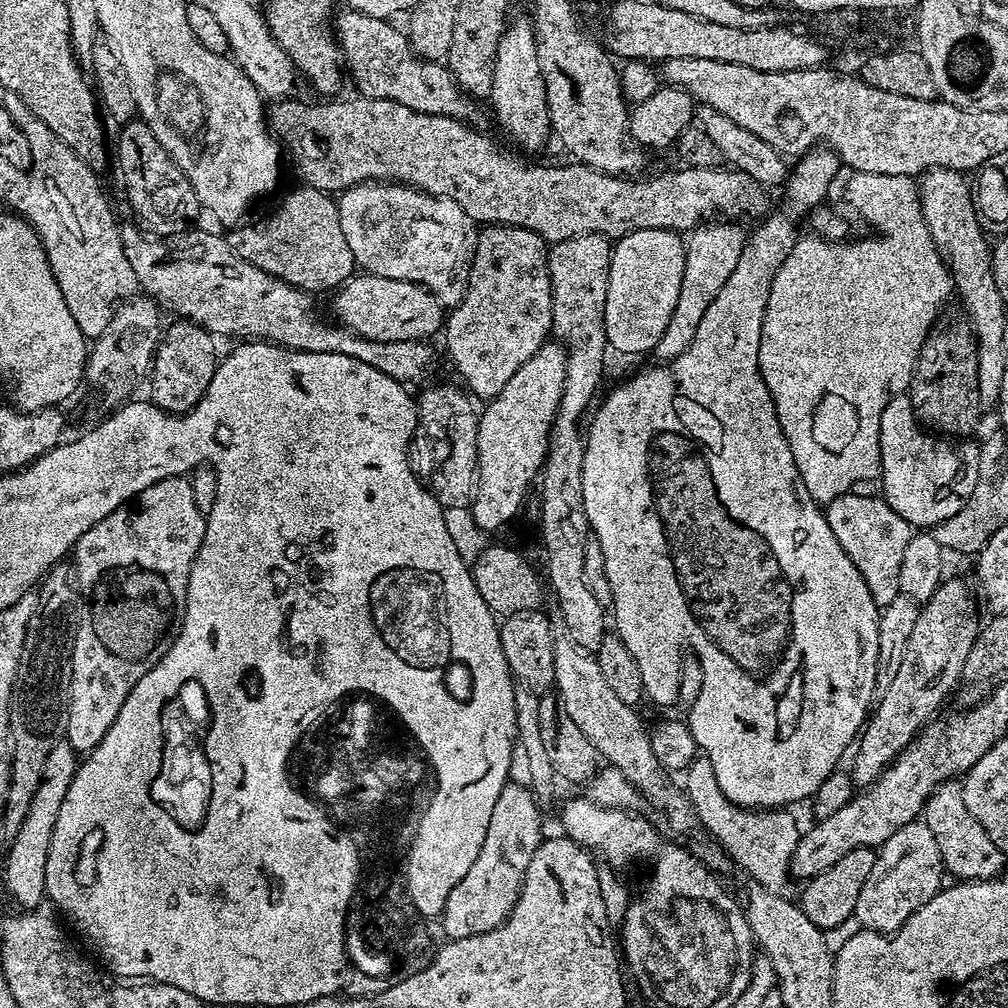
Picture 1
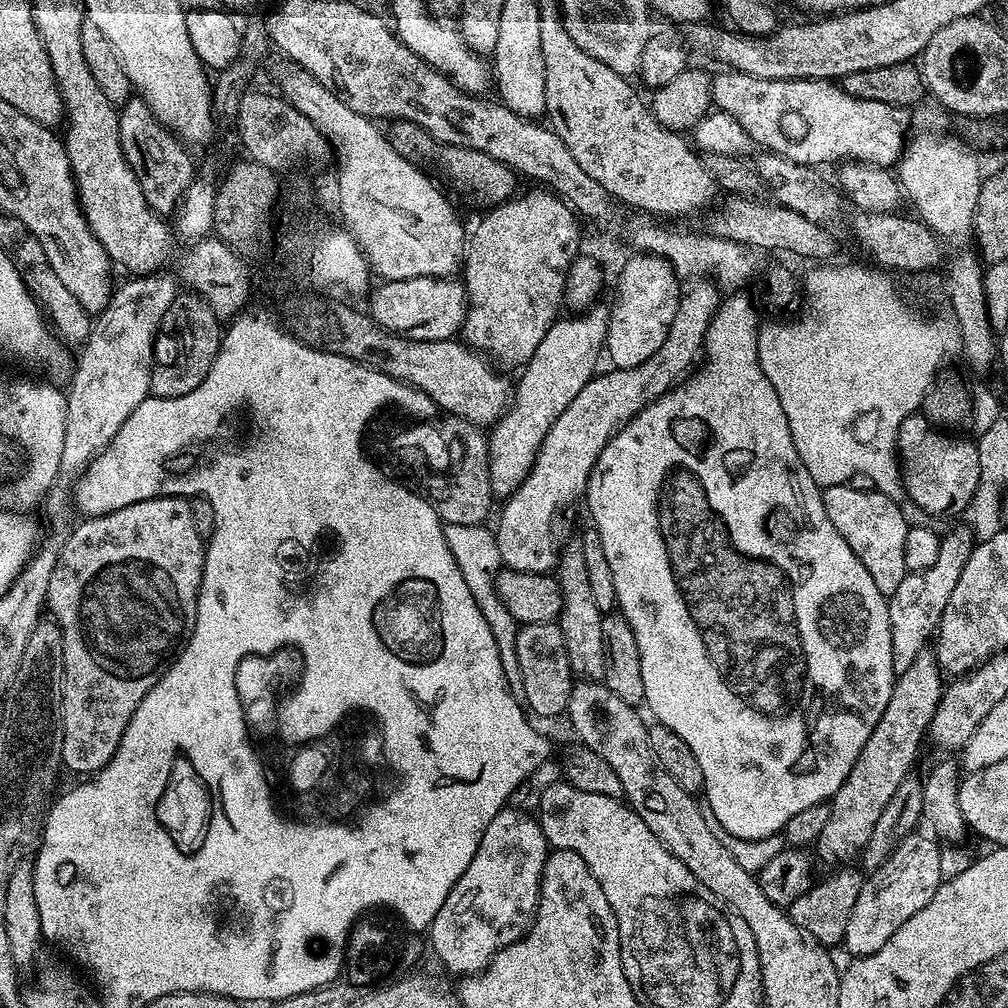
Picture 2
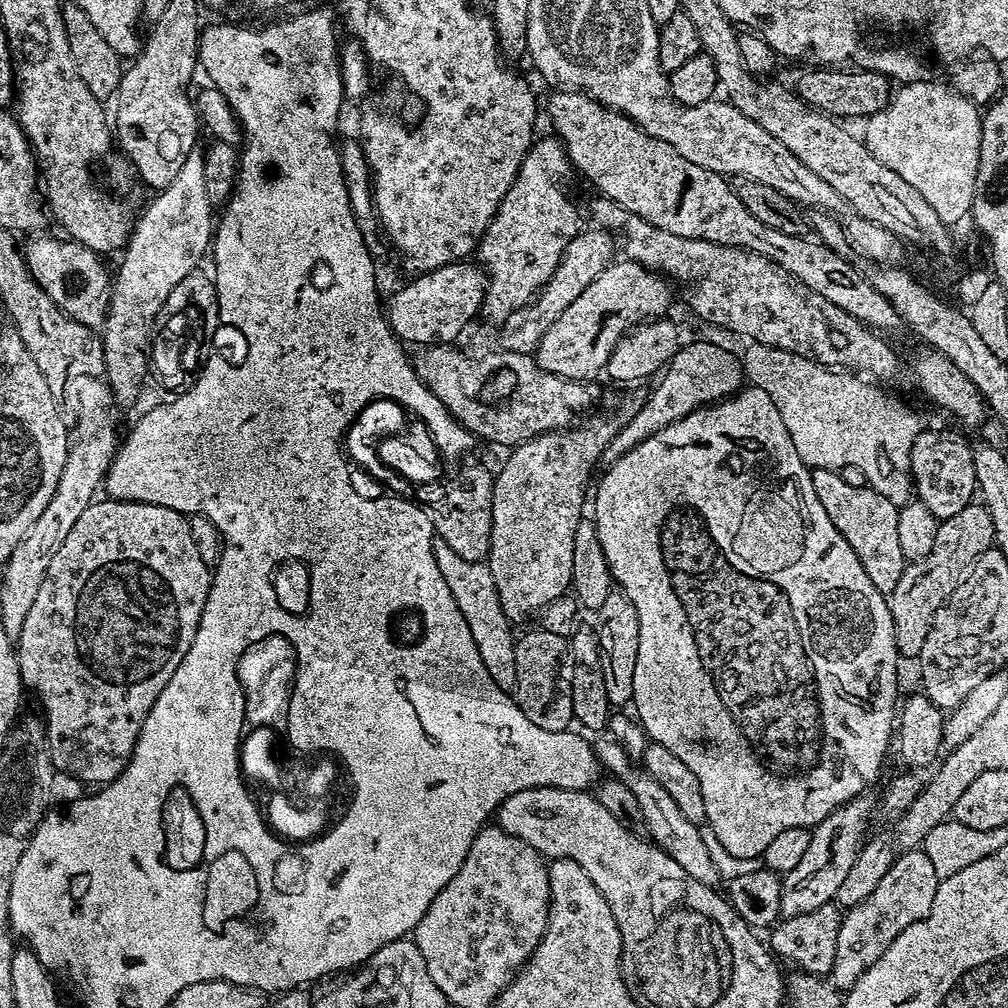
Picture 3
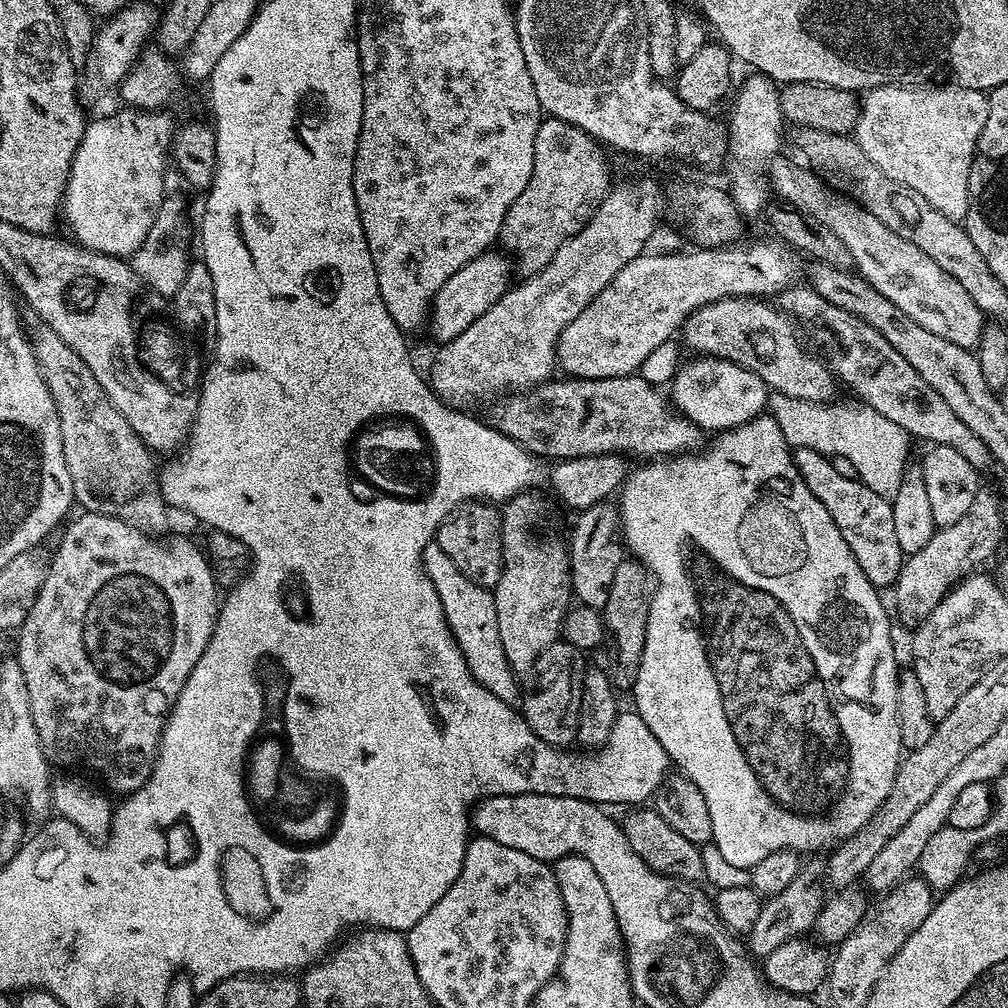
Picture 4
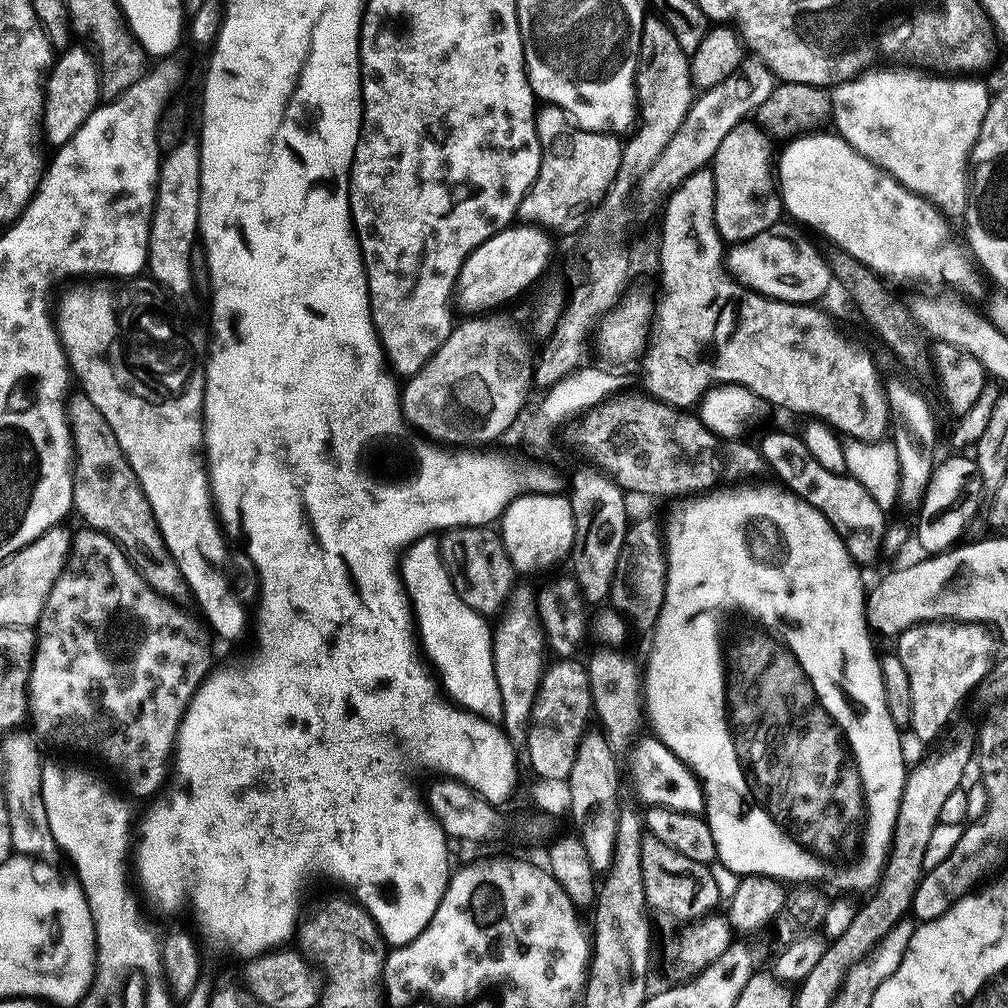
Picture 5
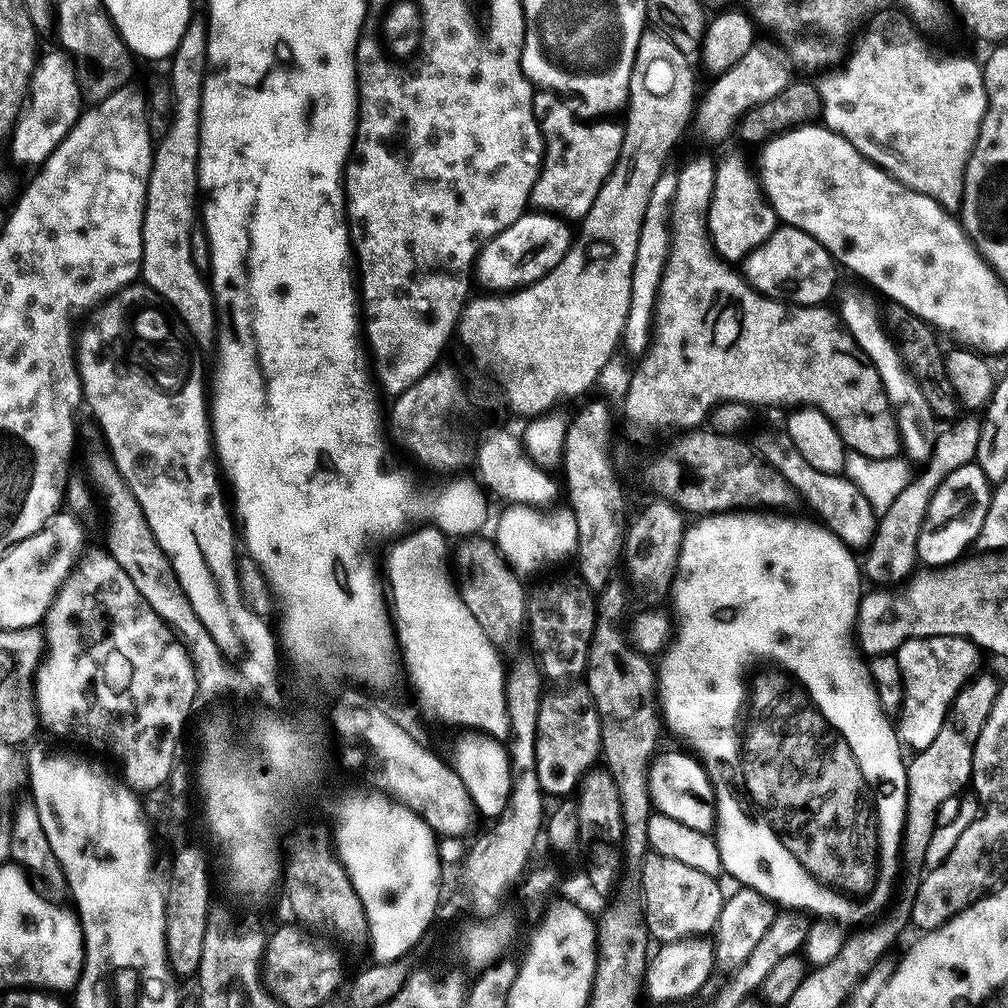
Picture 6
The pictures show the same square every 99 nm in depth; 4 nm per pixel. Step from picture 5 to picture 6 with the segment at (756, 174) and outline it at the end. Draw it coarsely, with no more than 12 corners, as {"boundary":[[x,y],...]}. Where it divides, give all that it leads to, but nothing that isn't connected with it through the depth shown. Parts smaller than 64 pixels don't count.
{"boundary":[[718,160],[708,232],[738,262],[778,217],[753,171]]}

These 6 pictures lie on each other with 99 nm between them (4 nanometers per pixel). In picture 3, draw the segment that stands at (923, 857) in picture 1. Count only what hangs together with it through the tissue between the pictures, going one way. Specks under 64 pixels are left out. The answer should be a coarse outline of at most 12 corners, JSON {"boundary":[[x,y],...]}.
{"boundary":[[923,847],[897,855],[843,913],[832,987],[848,993],[940,882]]}

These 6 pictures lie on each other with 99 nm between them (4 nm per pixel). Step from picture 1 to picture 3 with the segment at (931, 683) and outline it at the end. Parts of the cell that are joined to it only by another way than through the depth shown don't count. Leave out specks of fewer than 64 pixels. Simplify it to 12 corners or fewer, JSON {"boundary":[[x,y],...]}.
{"boundary":[[861,794],[813,827],[783,877],[783,917],[831,903],[865,843]]}

